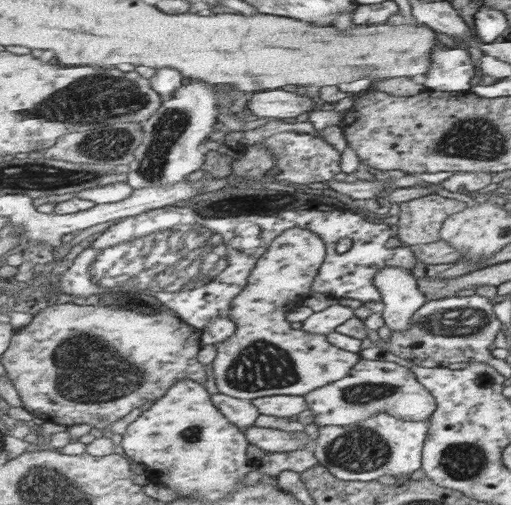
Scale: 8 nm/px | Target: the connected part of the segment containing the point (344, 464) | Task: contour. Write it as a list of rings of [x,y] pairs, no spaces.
[[[377,412],[360,421],[357,427],[319,427],[313,451],[323,467],[327,467],[333,476],[341,480],[375,482],[383,475],[399,478],[411,475],[423,465],[423,445],[427,431],[426,421],[405,421],[387,412]]]

